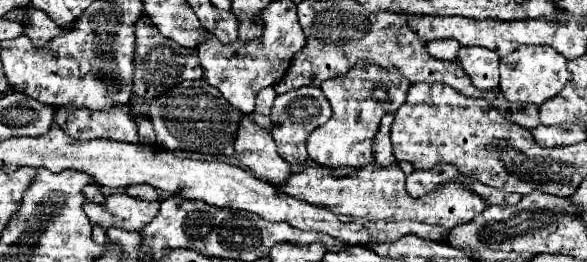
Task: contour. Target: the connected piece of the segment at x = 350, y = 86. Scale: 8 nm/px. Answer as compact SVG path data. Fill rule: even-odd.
M358 62L346 74L330 78L322 82L322 92L332 106L332 118L316 128L308 140L308 156L310 160L322 166L364 166L372 162L372 138L378 130L380 118L388 112L396 112L400 104L406 100L410 82L404 80L396 70L384 70L378 66L370 66L366 62Z

